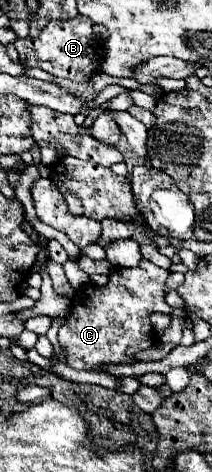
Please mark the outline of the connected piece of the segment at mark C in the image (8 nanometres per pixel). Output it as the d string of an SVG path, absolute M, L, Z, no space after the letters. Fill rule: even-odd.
M141 259L137 267L133 269L115 269L109 275L109 283L105 287L87 285L75 291L71 297L71 313L59 329L59 343L67 353L67 365L73 369L85 369L85 371L101 371L105 365L119 365L119 363L135 363L135 353L145 351L155 345L157 333L153 331L149 323L149 313L159 311L169 315L173 307L165 303L165 279L169 277L169 271L153 265L147 259Z

